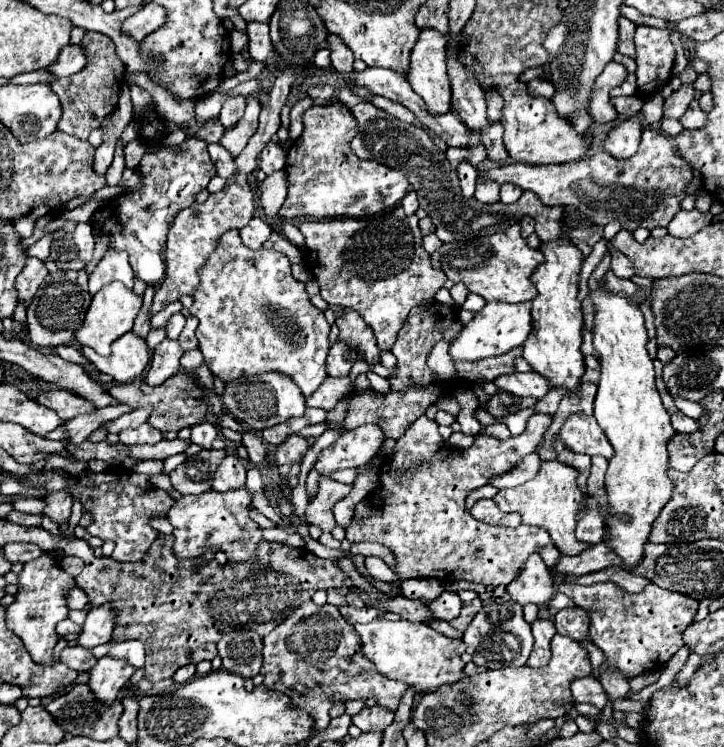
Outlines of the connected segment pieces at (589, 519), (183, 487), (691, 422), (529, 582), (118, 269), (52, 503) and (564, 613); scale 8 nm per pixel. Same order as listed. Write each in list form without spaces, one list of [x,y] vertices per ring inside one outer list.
[[[588,497],[586,502],[589,511],[578,522],[575,535],[578,540],[593,545],[603,540],[604,519],[599,513],[600,504],[596,499]]]
[[[201,451],[191,455],[185,463],[181,463],[173,473],[169,473],[173,487],[183,495],[199,495],[211,489],[213,473],[219,463],[227,457],[227,451]]]
[[[669,413],[671,415],[671,423],[673,423],[673,429],[677,431],[677,433],[691,433],[691,431],[695,431],[695,425],[697,425],[697,421],[695,419],[691,419],[691,417],[687,417],[687,415],[683,415],[683,413]]]
[[[533,553],[527,559],[527,565],[523,567],[519,579],[515,579],[507,587],[507,591],[511,599],[519,605],[527,605],[527,603],[543,605],[555,595],[555,581],[543,559],[537,553]]]
[[[105,253],[105,257],[99,261],[97,269],[89,277],[89,293],[95,295],[101,287],[109,285],[111,281],[121,281],[127,289],[133,289],[135,275],[127,261],[127,253]]]
[[[49,493],[49,495],[45,497],[45,503],[47,503],[47,507],[45,507],[43,513],[45,513],[51,521],[55,521],[57,525],[63,525],[63,523],[69,521],[73,501],[67,497],[67,493]]]
[[[579,607],[561,609],[555,615],[555,627],[557,627],[557,633],[561,633],[561,635],[569,635],[575,641],[589,641],[591,643],[589,617]]]

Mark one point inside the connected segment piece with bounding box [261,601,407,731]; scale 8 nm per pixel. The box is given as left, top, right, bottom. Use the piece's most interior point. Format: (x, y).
(314, 656)

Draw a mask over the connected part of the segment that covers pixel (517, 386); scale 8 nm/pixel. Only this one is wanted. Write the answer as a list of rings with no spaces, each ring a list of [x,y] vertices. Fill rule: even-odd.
[[[539,373],[503,375],[503,377],[495,379],[495,385],[517,397],[537,397],[537,399],[541,399],[551,389],[551,381],[547,381]]]

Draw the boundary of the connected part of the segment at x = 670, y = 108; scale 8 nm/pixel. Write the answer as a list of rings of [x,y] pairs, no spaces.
[[[693,83],[689,85],[681,85],[677,91],[673,91],[673,95],[665,101],[665,117],[681,117],[687,111],[687,105],[693,101],[695,97],[695,87]]]

